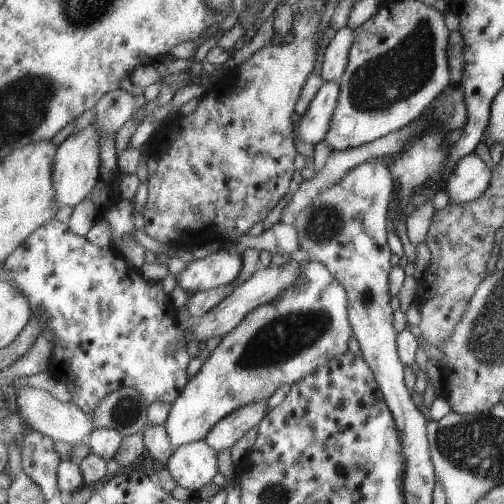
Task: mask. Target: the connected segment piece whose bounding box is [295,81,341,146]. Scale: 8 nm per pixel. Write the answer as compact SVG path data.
M327 82L321 86L305 116L295 126L295 141L309 142L314 146L322 143L331 128L335 108L341 92L340 82Z

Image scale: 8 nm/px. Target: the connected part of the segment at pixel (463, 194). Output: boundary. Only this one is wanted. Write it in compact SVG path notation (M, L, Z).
M472 152L459 160L443 190L450 202L467 204L485 194L491 184L492 174L491 166L479 154Z

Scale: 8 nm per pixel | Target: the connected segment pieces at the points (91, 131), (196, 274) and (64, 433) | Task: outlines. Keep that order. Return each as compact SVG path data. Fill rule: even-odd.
M91 124L85 130L76 131L74 135L66 138L60 145L58 155L55 157L54 164L54 186L55 186L55 200L59 202L59 208L63 206L77 206L79 202L83 202L85 198L89 197L93 186L97 185L100 176L101 168L101 148L99 148L99 130L95 124Z
M219 249L202 259L187 263L178 276L178 286L187 294L205 292L226 286L237 278L243 266L243 256L237 252Z
M24 386L16 390L18 411L21 412L21 418L33 428L45 436L53 438L58 442L67 442L70 445L77 445L86 441L90 434L96 429L91 415L85 414L82 408L71 402L65 403L56 400L51 396L49 389L47 391Z

